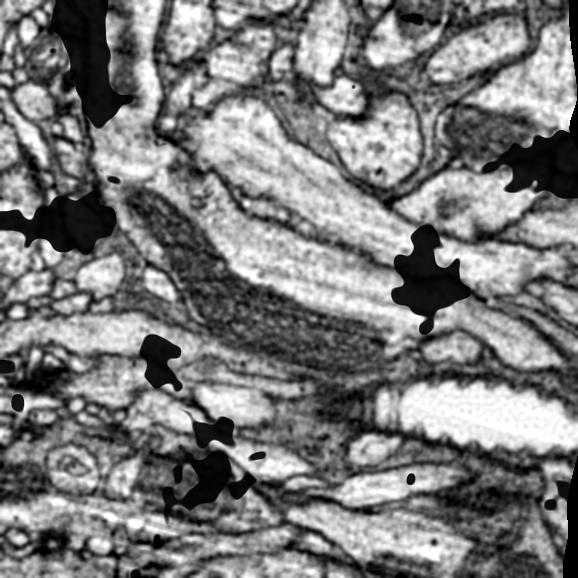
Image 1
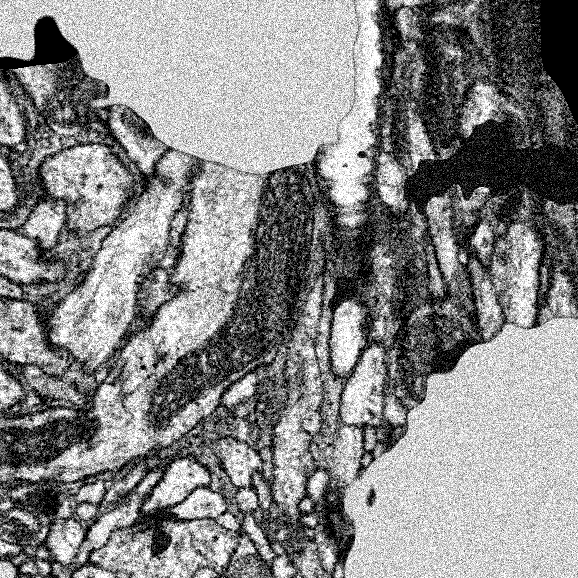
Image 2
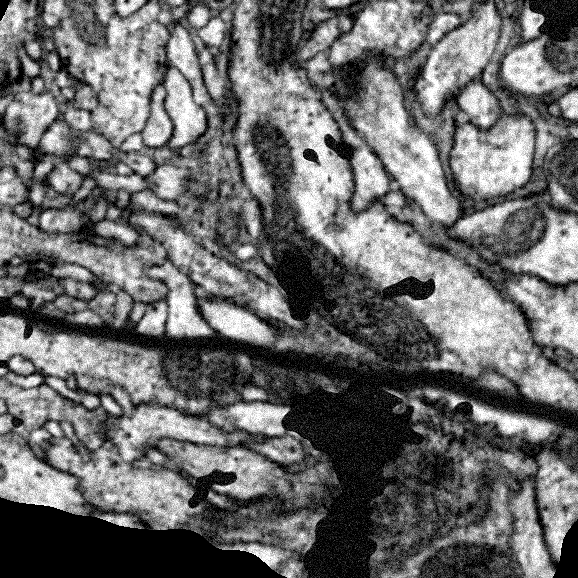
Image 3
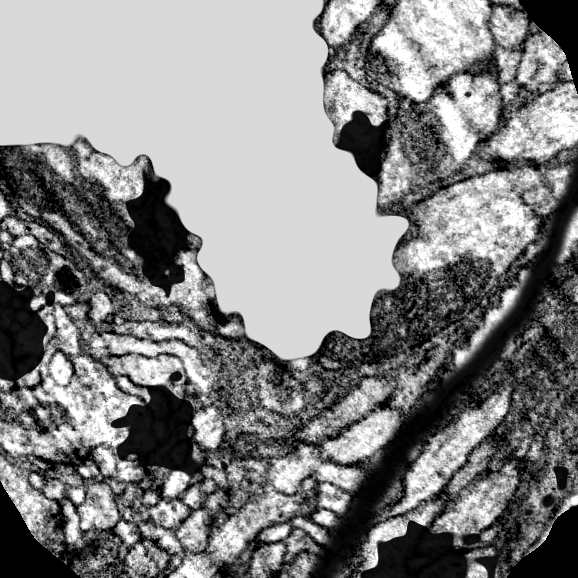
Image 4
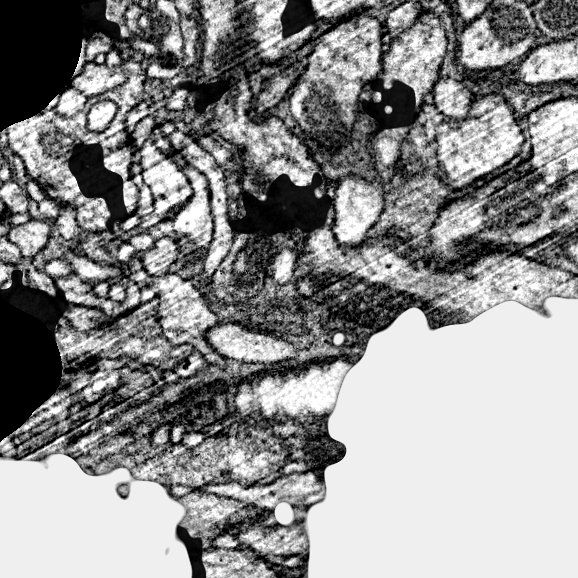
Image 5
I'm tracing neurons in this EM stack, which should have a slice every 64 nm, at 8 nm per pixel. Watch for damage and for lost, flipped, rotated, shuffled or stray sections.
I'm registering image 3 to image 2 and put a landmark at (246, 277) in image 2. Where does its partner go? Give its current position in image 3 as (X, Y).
(346, 268)

